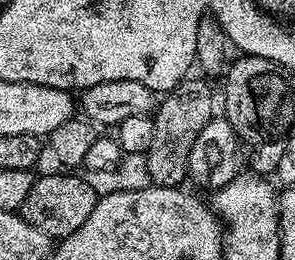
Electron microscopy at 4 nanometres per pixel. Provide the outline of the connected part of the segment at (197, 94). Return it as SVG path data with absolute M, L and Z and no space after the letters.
M185 78L159 101L152 116L154 142L150 142L147 155L149 178L157 188L175 188L185 183L190 162L190 150L194 150L194 138L202 134L202 126L214 119L212 112L212 88L207 79Z

